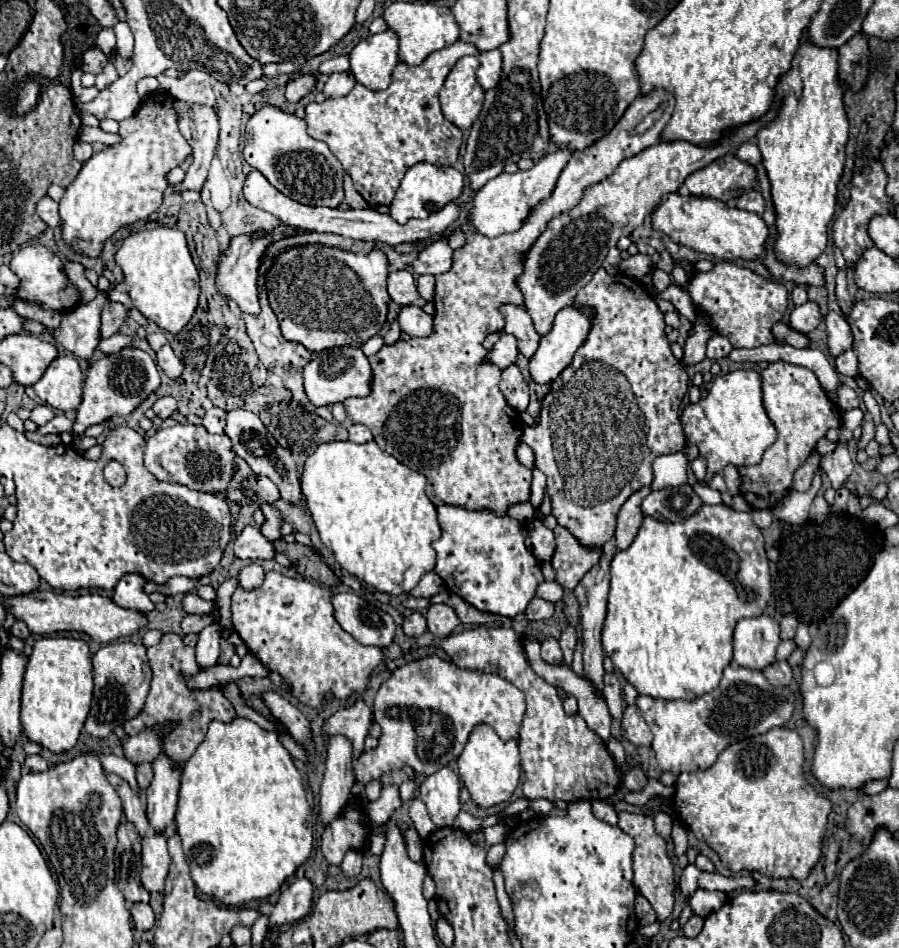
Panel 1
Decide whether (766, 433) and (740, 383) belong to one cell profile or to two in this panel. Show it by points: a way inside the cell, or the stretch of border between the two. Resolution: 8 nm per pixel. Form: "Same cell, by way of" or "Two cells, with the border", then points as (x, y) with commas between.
Same cell, by way of (754, 427)

